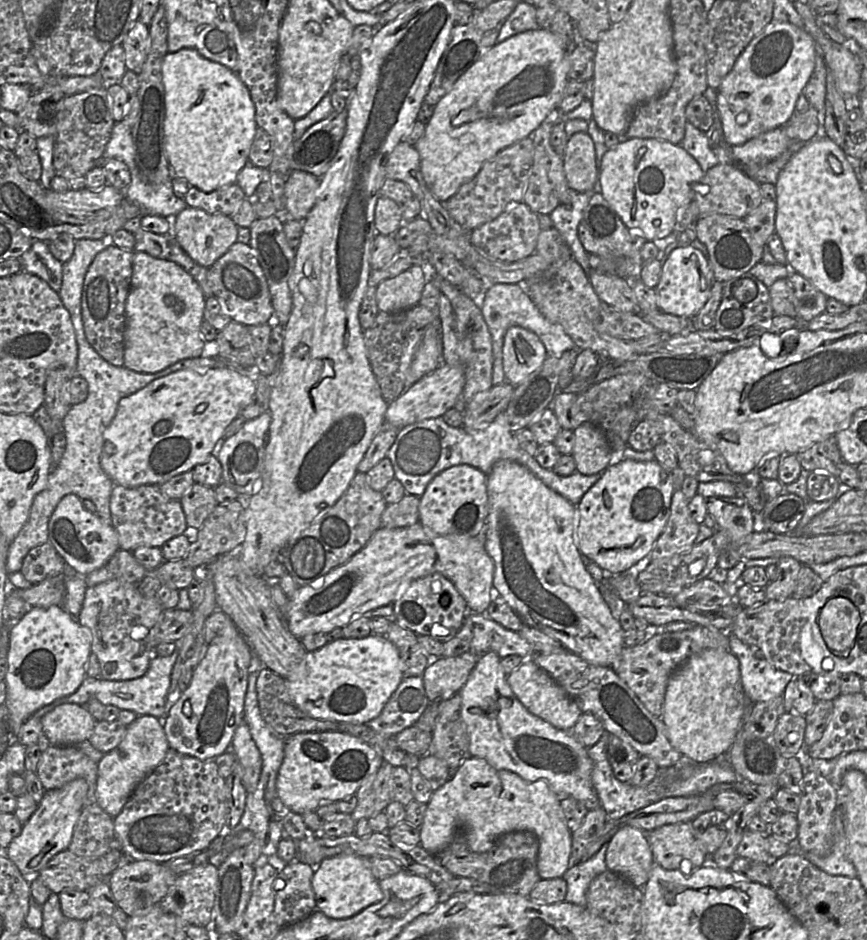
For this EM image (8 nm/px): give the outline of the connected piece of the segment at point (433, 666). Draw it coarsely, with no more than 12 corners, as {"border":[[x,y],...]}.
{"border":[[479,656],[430,657],[422,679],[430,702],[458,693]]}

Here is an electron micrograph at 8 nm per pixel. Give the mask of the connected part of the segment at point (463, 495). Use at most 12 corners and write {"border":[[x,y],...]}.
{"border":[[467,464],[437,474],[419,522],[441,536],[485,531],[487,474]]}

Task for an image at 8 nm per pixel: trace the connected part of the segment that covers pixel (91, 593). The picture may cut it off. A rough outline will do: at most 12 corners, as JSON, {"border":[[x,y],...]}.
{"border":[[138,585],[88,587],[76,620],[101,679],[148,671],[164,609]]}

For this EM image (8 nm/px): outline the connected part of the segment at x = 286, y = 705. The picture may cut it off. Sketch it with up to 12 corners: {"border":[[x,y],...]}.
{"border":[[259,671],[263,720],[282,736],[335,731],[292,702],[286,680]]}

